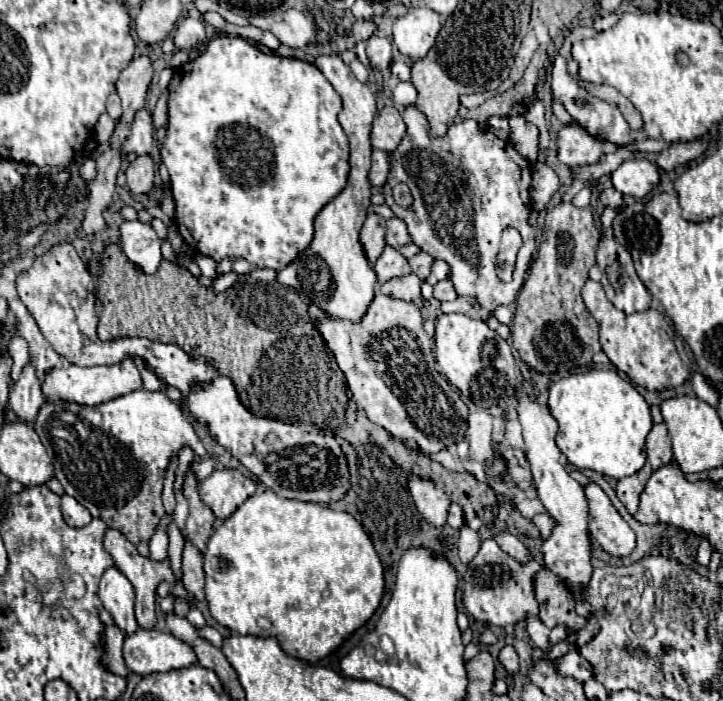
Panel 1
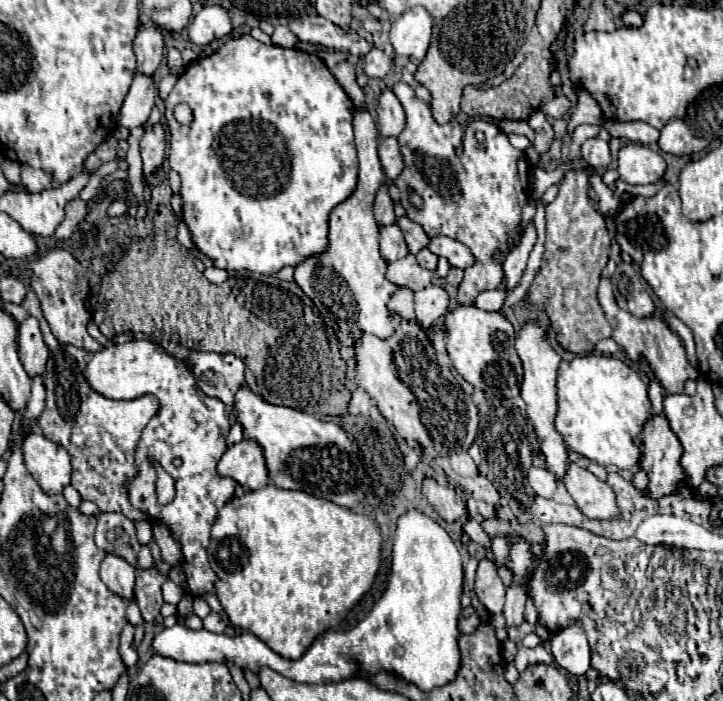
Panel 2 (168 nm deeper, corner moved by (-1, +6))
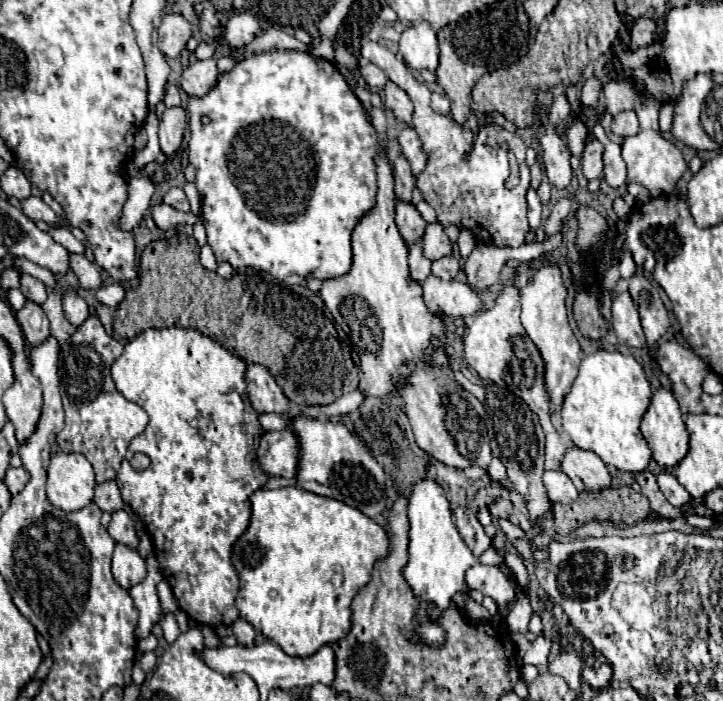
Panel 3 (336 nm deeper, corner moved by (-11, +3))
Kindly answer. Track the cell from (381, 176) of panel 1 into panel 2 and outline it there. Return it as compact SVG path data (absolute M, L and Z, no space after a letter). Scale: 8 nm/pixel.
M386 137L386 139L380 139L380 161L382 161L382 167L388 175L388 179L396 181L396 177L402 173L404 169L404 157L398 149L398 139L396 137Z

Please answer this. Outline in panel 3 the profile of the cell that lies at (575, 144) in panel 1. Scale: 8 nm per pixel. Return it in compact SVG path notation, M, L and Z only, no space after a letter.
M608 142L604 146L604 180L612 186L612 188L620 188L626 184L626 164L622 160L620 154L620 144L616 142Z

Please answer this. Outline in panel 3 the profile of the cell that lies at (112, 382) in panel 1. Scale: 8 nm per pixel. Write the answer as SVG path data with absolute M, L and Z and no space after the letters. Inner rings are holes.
M186 328L142 332L124 346L122 356L114 360L110 368L118 392L126 400L142 406L150 416L146 430L130 442L126 460L118 472L116 484L122 500L140 514L140 520L154 542L162 574L170 582L180 610L196 622L208 626L232 624L238 618L238 610L234 606L234 598L238 594L238 574L230 562L230 550L234 540L248 528L250 494L262 488L268 480L254 458L262 428L258 424L258 412L252 410L246 398L244 370L246 362L232 356L208 336L202 336L198 330ZM136 452L150 456L150 468L138 472L130 466Z

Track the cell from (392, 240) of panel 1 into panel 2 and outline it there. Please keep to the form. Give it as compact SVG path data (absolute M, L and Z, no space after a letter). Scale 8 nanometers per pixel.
M400 217L398 225L402 225L402 231L406 233L406 245L408 245L410 253L418 253L420 249L424 249L430 243L430 237L422 229L422 225L410 221L408 217Z

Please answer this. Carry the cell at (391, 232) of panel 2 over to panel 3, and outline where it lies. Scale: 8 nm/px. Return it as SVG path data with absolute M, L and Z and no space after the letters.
M396 204L396 224L400 228L400 236L404 236L404 242L412 246L416 240L422 238L426 222L414 208L414 204Z

